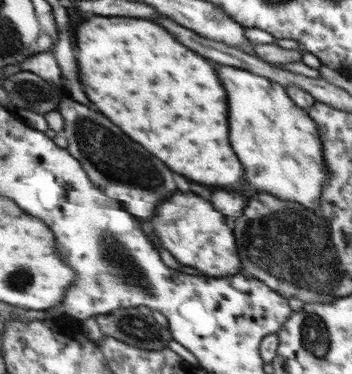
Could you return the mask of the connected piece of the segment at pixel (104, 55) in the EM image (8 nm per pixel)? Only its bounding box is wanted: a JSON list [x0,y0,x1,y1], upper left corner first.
[77,17,245,185]

